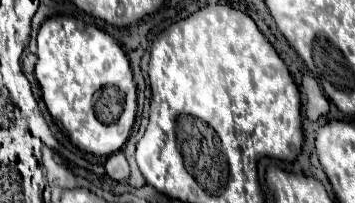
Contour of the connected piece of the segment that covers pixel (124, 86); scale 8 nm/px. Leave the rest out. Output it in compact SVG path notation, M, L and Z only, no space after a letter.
M49 17L37 35L37 63L35 63L35 77L41 87L43 101L51 113L51 117L63 125L63 129L69 133L69 139L73 145L77 145L85 153L93 153L99 157L109 157L115 151L119 151L131 133L131 127L135 123L135 111L137 111L137 87L133 81L131 65L123 49L113 41L111 35L105 31L85 25L77 19L69 17Z

